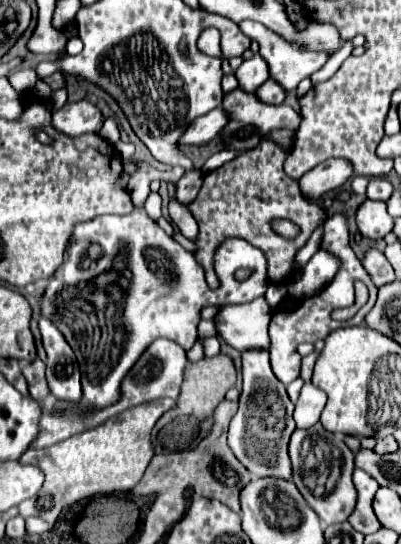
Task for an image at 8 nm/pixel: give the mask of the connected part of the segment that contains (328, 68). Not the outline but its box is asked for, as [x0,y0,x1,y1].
[310,42,354,84]

